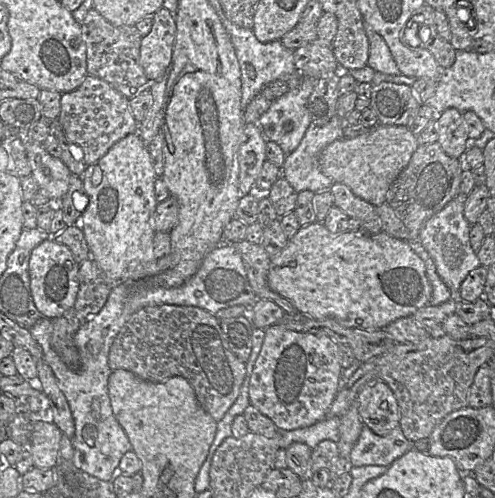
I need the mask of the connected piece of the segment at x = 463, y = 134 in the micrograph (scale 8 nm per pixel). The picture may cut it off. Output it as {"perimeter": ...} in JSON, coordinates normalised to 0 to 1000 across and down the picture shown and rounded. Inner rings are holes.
{"perimeter":[[[905,217],[879,231],[885,279],[895,303],[915,317],[931,317],[941,305],[941,287],[947,277],[943,249],[933,225],[921,217]]]}

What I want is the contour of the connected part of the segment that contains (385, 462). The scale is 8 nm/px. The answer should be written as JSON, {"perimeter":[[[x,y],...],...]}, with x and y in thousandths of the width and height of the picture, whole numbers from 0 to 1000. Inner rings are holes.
{"perimeter":[[[735,851],[707,908],[705,924],[713,938],[743,934],[786,938],[800,922],[828,904],[832,890],[820,882],[808,855],[794,861],[782,876],[770,878],[756,871]]]}

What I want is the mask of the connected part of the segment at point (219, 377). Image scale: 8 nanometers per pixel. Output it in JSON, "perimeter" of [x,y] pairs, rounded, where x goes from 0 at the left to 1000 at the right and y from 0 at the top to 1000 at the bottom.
{"perimeter":[[[315,610],[273,627],[232,677],[218,713],[226,745],[248,739],[283,759],[327,767],[349,755],[372,757],[390,777],[406,817],[440,849],[479,801],[497,753],[497,729],[465,703],[444,645],[422,624],[396,614]]]}

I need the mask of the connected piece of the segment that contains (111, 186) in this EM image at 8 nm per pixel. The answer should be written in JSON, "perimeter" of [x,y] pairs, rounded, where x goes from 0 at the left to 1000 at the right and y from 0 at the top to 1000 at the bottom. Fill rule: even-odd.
{"perimeter":[[[277,265],[236,283],[208,315],[192,329],[178,331],[168,345],[168,378],[180,408],[164,432],[162,452],[182,500],[182,518],[196,526],[224,578],[246,568],[244,558],[261,534],[311,522],[309,482],[315,464],[303,452],[303,438],[319,410],[313,394],[317,355],[299,291]],[[194,339],[206,341],[206,363],[190,373],[186,351]]]}

